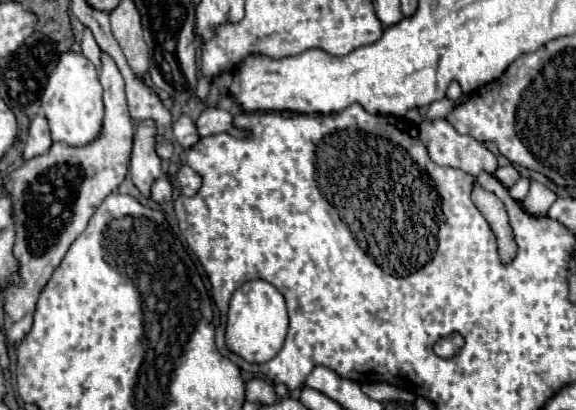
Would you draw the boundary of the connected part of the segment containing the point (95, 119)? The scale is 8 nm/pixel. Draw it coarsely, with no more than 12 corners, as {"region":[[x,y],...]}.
{"region":[[63,53],[43,91],[53,141],[97,139],[103,89],[83,53]]}

